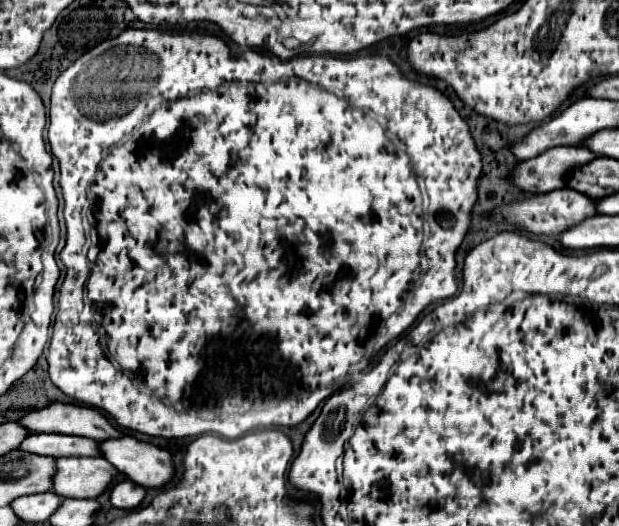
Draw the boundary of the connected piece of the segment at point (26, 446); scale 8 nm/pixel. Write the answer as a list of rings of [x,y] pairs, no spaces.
[[[30,434],[18,446],[18,450],[26,450],[40,456],[98,456],[98,444],[90,438],[82,436],[66,436],[66,434]]]

